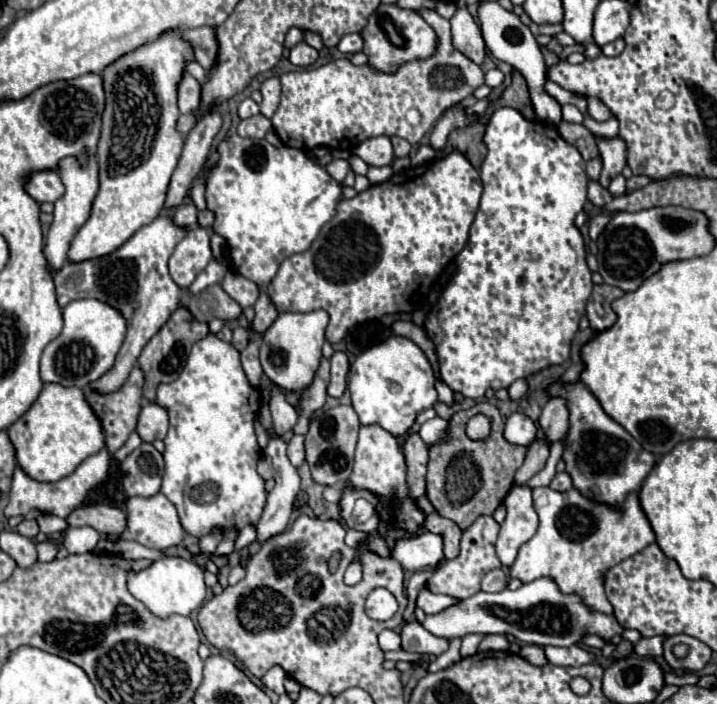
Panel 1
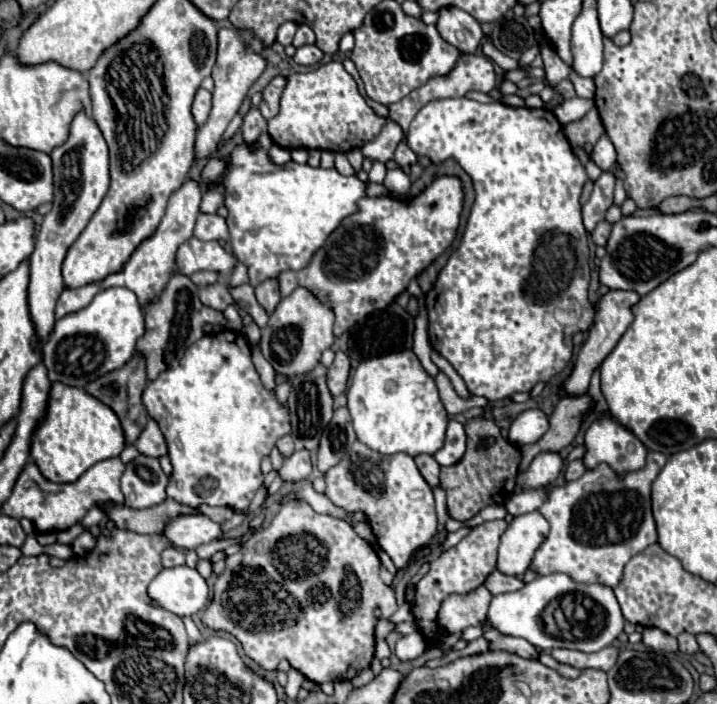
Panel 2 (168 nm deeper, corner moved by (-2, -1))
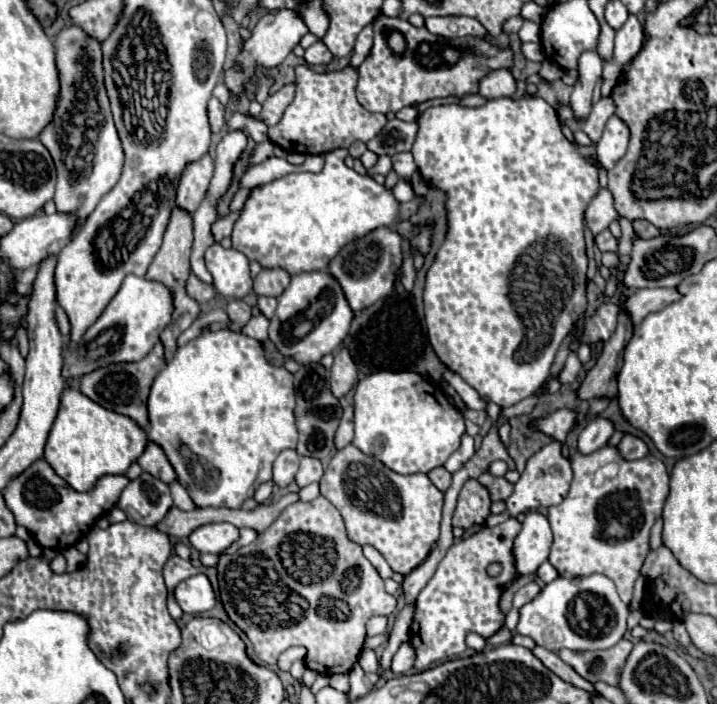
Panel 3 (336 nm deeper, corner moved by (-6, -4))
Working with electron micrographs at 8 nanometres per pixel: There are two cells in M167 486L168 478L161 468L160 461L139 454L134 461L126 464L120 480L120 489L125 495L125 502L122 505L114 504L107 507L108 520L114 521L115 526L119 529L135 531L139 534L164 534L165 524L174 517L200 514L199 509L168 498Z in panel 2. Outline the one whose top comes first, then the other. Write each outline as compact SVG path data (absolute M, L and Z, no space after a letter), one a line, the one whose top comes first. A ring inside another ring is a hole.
M139 454L126 469L120 480L125 502L122 505L131 509L148 509L160 505L166 498L168 478L161 468L160 461Z
M166 498L160 505L148 509L131 509L125 505L109 505L108 520L114 521L119 529L135 531L139 534L164 534L165 524L180 515L200 514L194 509Z

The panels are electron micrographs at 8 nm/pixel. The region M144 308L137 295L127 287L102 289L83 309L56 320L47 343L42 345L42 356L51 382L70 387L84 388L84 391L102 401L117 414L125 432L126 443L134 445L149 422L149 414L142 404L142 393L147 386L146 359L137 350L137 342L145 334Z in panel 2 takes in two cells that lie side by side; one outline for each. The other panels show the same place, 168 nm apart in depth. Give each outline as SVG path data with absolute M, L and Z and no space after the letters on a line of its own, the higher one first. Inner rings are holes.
M127 287L102 289L83 309L56 320L42 356L51 382L85 388L87 383L124 366L138 353L137 342L145 334L144 308Z
M138 352L124 366L97 377L97 379L87 383L84 388L84 391L89 395L102 401L104 405L110 407L117 414L123 432L125 432L127 446L136 443L137 438L140 437L141 432L145 430L147 422L149 422L149 414L142 404L142 393L147 386L147 382L146 359L141 355L141 352Z

